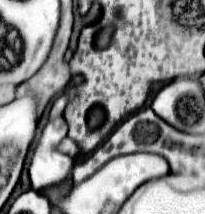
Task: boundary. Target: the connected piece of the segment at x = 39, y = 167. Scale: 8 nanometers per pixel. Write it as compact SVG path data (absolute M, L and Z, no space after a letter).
M50 119L46 123L46 129L42 129L28 167L32 189L40 191L44 187L62 183L72 173L74 159L58 151L58 145L66 137L66 131L68 127L64 119Z

